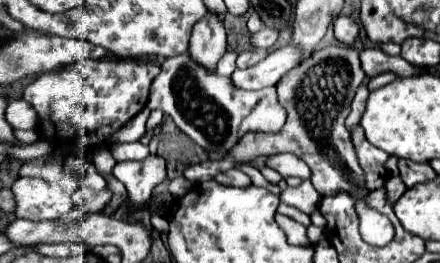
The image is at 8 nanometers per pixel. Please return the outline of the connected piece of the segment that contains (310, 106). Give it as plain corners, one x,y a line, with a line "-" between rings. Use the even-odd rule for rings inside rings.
330,45
320,51
314,51
306,61
302,61
296,69
290,69
282,81
278,81
276,93
280,105
286,109
288,117
280,131
276,133
246,133
240,143
224,157
216,161
204,161
190,165
184,171
184,177
190,183
202,183
214,179
218,173
236,167
238,163
252,161
256,157
272,155
272,153
292,153
300,157
312,171
312,185
324,197
336,195
338,191
348,191
352,197
358,199
358,213
360,213
360,233
362,239
370,245
388,245
394,237
392,223
378,211
372,211
364,205
368,189
364,187
364,173
358,165
350,133
344,127
344,121
350,113
350,103
356,95
358,85
364,81
364,71
360,67
358,51
346,45

